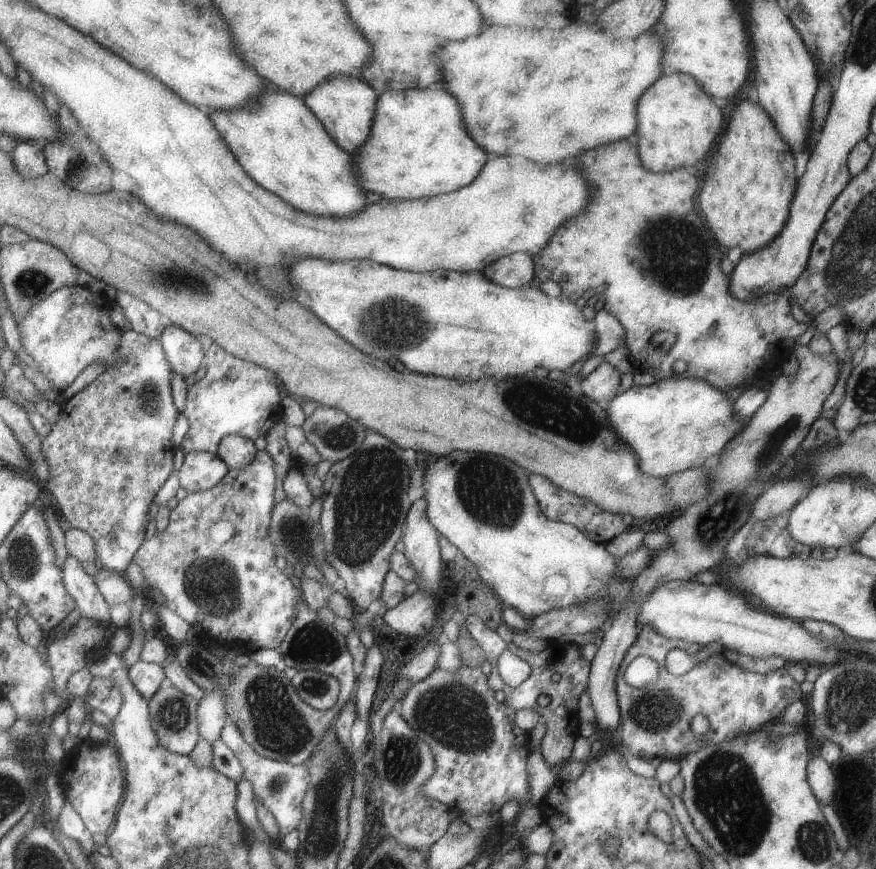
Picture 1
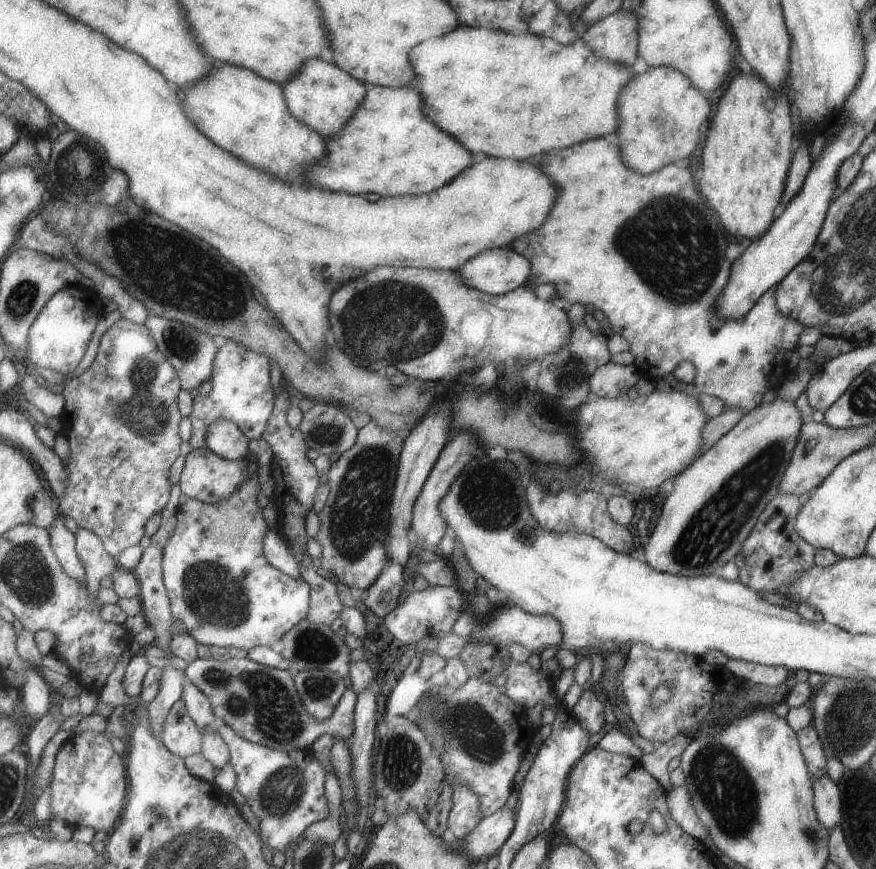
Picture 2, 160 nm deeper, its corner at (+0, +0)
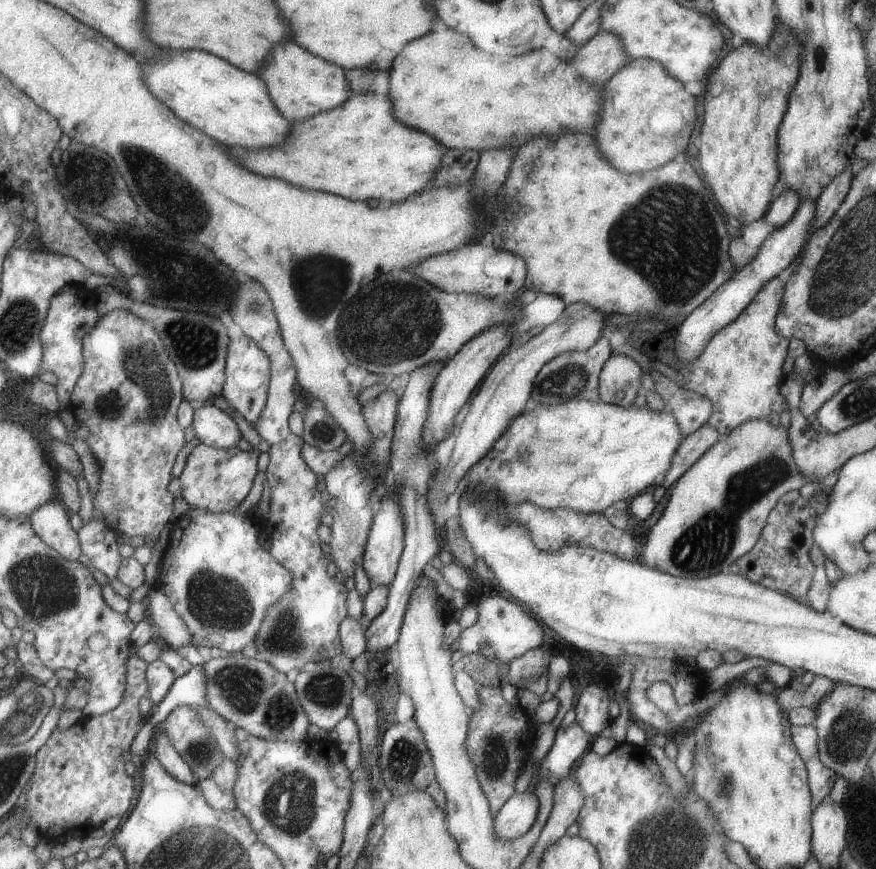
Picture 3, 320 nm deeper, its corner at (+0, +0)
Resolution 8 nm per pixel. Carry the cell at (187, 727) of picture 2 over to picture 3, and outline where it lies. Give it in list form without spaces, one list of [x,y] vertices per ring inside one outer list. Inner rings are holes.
[[[183,705],[175,707],[165,720],[164,731],[171,739],[173,746],[179,751],[183,760],[197,775],[199,781],[213,778],[216,768],[226,759],[220,744],[213,738],[209,728],[202,721],[197,707]]]

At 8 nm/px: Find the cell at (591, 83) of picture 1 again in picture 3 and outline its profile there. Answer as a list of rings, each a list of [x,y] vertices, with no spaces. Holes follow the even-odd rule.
[[[446,27],[436,32],[427,31],[403,46],[391,61],[386,96],[392,101],[394,118],[401,124],[424,132],[450,149],[465,149],[479,154],[493,146],[517,144],[517,140],[525,136],[525,130],[527,134],[537,136],[541,132],[561,134],[565,130],[571,132],[577,131],[579,127],[593,127],[600,118],[602,90],[601,87],[587,88],[583,84],[573,66],[547,50],[533,50],[515,58],[499,58],[481,52],[471,44],[467,35]]]

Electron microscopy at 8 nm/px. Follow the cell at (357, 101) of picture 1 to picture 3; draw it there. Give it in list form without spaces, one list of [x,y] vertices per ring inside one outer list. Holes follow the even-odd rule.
[[[293,38],[276,44],[272,52],[258,75],[266,82],[272,101],[293,123],[337,107],[351,95],[344,69],[303,48]]]

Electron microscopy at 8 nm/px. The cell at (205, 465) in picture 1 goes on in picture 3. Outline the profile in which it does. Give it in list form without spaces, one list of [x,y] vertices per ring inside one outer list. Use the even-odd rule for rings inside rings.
[[[200,442],[189,455],[187,464],[179,477],[182,497],[193,509],[205,509],[214,513],[237,511],[239,504],[253,490],[255,478],[259,474],[259,456],[261,456],[261,450],[258,447],[254,447],[251,451],[243,451],[238,447],[220,449]]]

